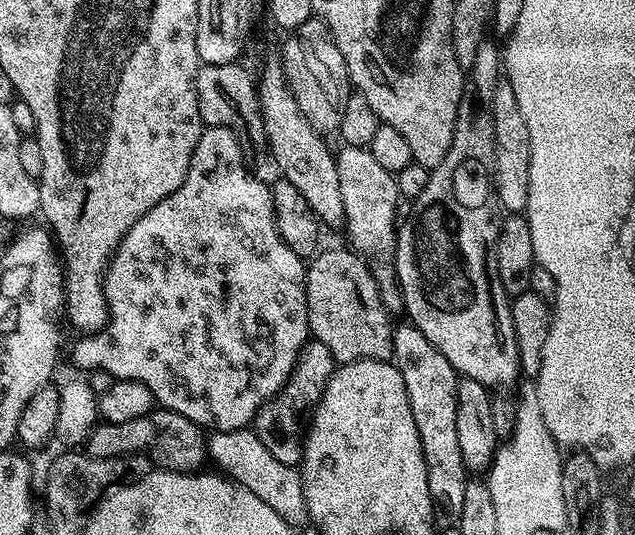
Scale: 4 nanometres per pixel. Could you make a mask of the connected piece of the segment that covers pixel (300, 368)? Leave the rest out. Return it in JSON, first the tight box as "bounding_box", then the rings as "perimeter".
{"bounding_box":[252,338,336,468],"perimeter":[[[311,338],[302,347],[302,352],[298,355],[298,363],[294,366],[294,371],[288,377],[286,384],[282,386],[282,390],[277,395],[273,395],[256,413],[252,430],[277,461],[295,468],[301,464],[304,420],[311,414],[312,409],[317,407],[335,370],[336,361],[328,345]]]}

